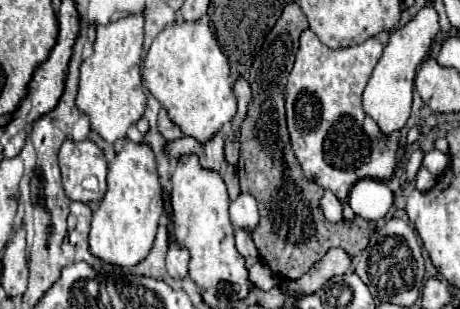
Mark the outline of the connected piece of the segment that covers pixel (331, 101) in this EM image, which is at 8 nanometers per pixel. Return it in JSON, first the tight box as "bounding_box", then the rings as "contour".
{"bounding_box":[286,30,400,202],"contour":[[[304,30],[294,68],[288,76],[286,116],[296,158],[308,180],[314,180],[324,190],[332,190],[342,202],[346,202],[350,188],[358,180],[372,178],[386,182],[396,170],[400,130],[396,130],[396,142],[392,142],[392,138],[362,110],[362,92],[382,50],[384,44],[378,38],[332,50],[326,48],[312,30]]]}

